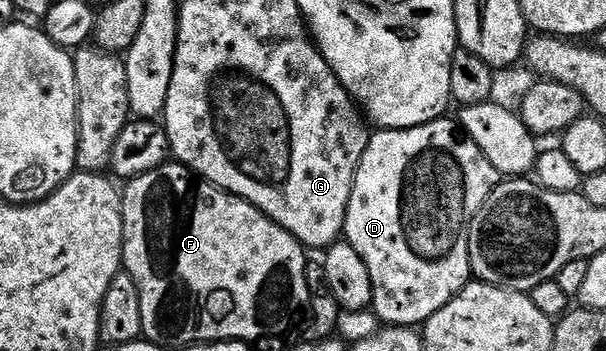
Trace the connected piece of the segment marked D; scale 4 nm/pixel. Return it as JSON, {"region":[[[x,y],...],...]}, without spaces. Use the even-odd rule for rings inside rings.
{"region":[[[447,119],[429,121],[428,123],[417,125],[411,129],[383,129],[375,132],[373,136],[371,136],[368,147],[360,159],[358,170],[354,176],[354,182],[352,183],[352,195],[348,199],[348,211],[346,212],[346,228],[344,230],[344,237],[345,240],[350,242],[351,247],[360,255],[360,259],[364,259],[364,267],[368,267],[368,275],[372,275],[372,287],[374,288],[374,304],[372,306],[372,312],[378,316],[379,322],[386,327],[421,326],[432,315],[436,315],[436,311],[440,311],[440,307],[444,307],[447,303],[449,303],[450,300],[452,300],[452,298],[454,298],[454,296],[458,294],[459,291],[461,291],[471,280],[470,243],[472,240],[472,229],[470,233],[469,225],[473,223],[474,216],[476,216],[476,221],[479,214],[483,212],[484,206],[487,202],[489,202],[490,198],[493,197],[494,190],[497,189],[500,184],[500,175],[496,171],[496,167],[492,167],[492,163],[488,163],[488,159],[484,155],[484,151],[480,151],[480,147],[476,147],[475,142],[460,145],[460,139],[458,139],[458,137],[454,137],[454,133],[460,128],[459,122],[457,120],[446,120]],[[430,149],[444,149],[444,155],[458,155],[458,161],[460,161],[460,157],[462,157],[462,159],[464,159],[464,179],[462,179],[462,173],[460,173],[458,165],[454,165],[454,161],[450,161],[450,159],[454,159],[454,157],[444,157],[444,159],[442,159],[442,157],[434,157],[434,155],[428,155],[428,153],[430,153]],[[418,155],[428,155],[428,161],[430,161],[430,163],[436,163],[436,169],[430,169],[432,165],[428,165],[428,175],[430,175],[430,179],[432,179],[432,171],[434,171],[434,173],[436,173],[434,177],[436,177],[436,179],[442,179],[442,189],[436,185],[436,189],[430,189],[430,187],[428,187],[428,189],[414,189],[414,191],[410,189],[410,195],[406,195],[406,193],[402,195],[402,191],[400,191],[400,189],[402,189],[402,181],[404,181],[404,169],[406,169],[406,165],[408,165],[408,159],[416,159]],[[406,217],[410,217],[410,219],[418,219],[418,221],[414,221],[414,223],[420,223],[420,225],[402,225],[404,221],[400,221],[400,219],[406,219]],[[448,225],[452,225],[452,227],[450,227],[450,229],[452,229],[452,235],[450,235],[450,237],[446,235]]]}

